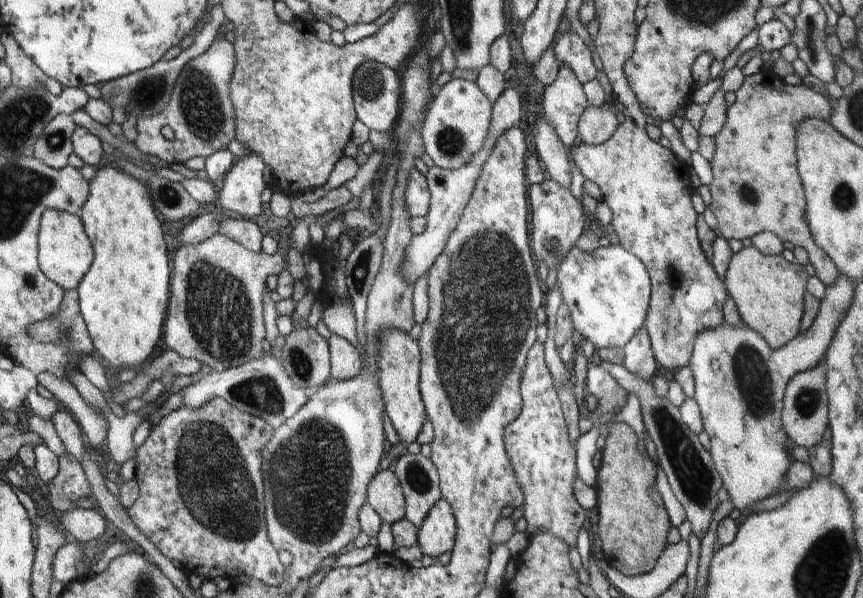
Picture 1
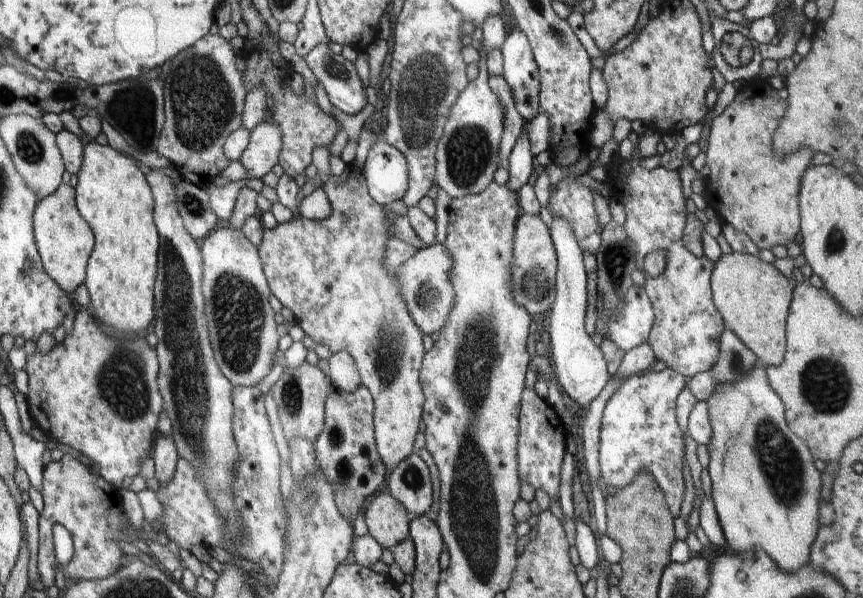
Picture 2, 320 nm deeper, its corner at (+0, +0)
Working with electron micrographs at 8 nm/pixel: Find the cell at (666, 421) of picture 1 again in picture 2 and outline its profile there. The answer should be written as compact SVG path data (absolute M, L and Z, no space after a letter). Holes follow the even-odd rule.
M552 216L553 224L549 232L557 255L557 276L556 298L548 315L552 352L550 361L560 389L568 394L572 402L588 409L612 375L607 372L606 360L599 346L594 344L585 330L587 274L582 248L571 230L571 225L563 217Z

